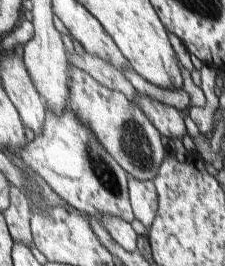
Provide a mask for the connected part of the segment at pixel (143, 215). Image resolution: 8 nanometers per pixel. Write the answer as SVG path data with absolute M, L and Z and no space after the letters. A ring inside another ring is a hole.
M128 178L129 199L136 213L136 218L148 229L156 218L158 210L158 193L152 181L139 181Z

